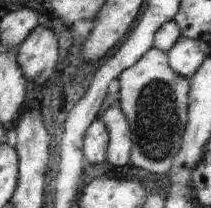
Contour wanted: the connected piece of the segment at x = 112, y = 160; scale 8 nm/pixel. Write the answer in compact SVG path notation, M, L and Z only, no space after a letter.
M110 106L101 118L109 137L106 161L115 167L130 164L132 130L122 110L119 107Z

